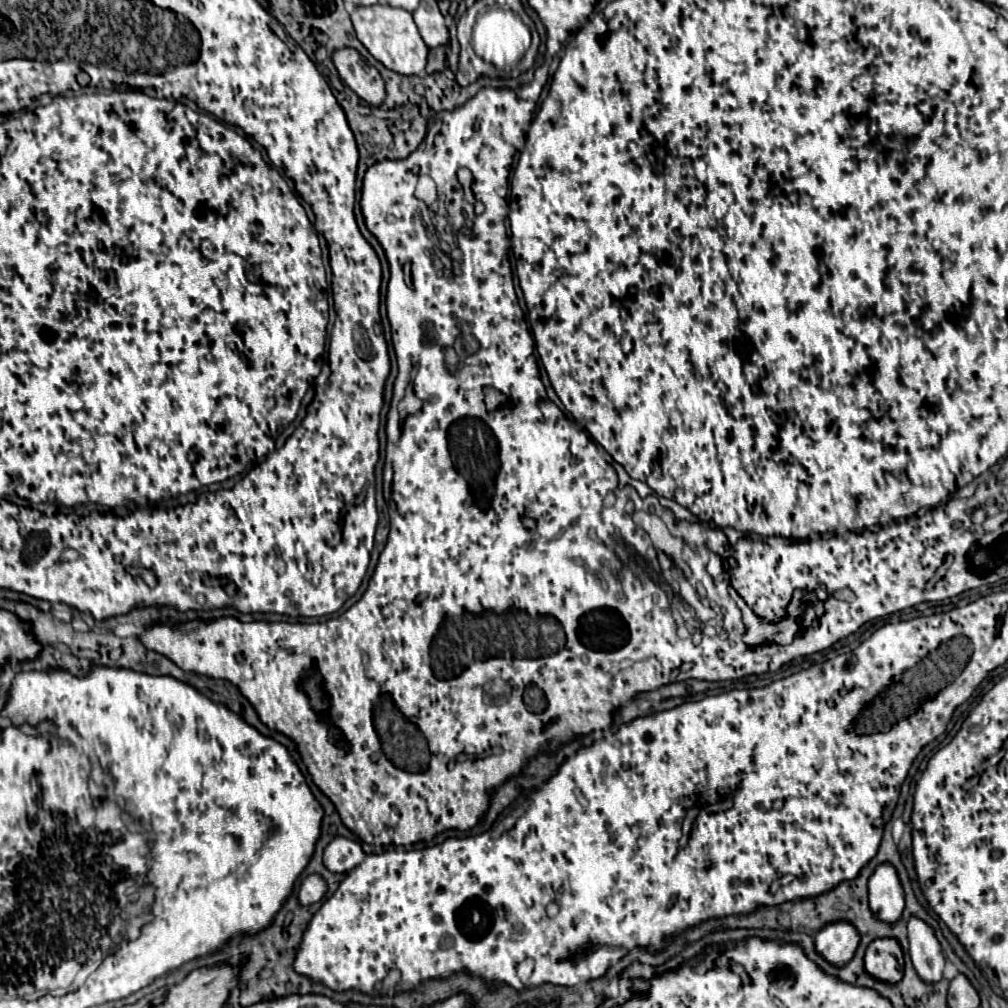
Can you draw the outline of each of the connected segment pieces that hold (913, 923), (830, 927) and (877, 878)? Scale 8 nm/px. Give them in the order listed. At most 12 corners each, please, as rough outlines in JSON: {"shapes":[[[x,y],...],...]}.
{"shapes":[[[911,917],[909,955],[927,983],[943,977],[945,957],[935,931]],[[827,923],[817,951],[837,967],[851,961],[859,935],[853,923]],[[881,863],[869,877],[869,907],[895,923],[905,907],[897,869]]]}

